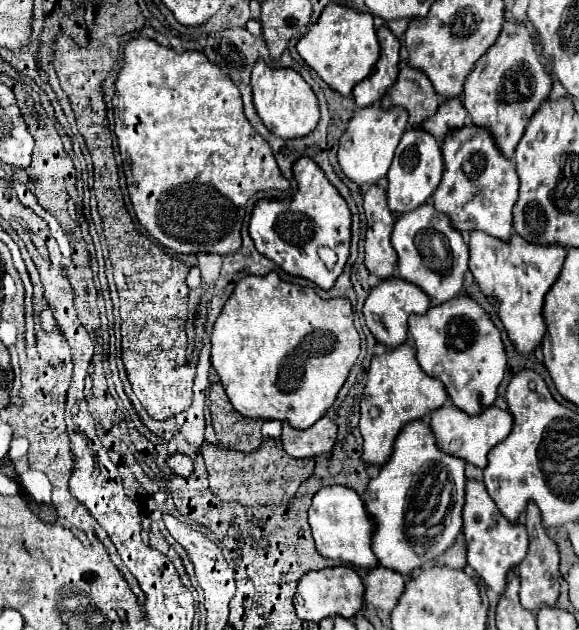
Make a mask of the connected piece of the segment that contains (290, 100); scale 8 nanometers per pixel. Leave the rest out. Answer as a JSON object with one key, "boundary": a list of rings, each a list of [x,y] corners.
{"boundary":[[[258,59],[252,69],[252,91],[254,91],[254,107],[264,125],[274,135],[282,139],[294,139],[314,131],[320,119],[318,99],[312,87],[294,69],[272,69],[262,59]]]}

